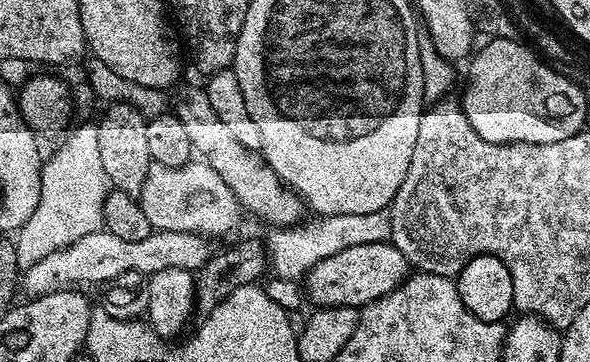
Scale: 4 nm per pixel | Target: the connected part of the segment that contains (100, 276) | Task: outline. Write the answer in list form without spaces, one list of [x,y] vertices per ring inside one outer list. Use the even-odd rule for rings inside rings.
[[[99,230],[92,234],[86,234],[84,238],[80,238],[80,242],[72,242],[72,246],[68,246],[64,250],[56,250],[56,254],[48,254],[48,258],[40,258],[40,262],[36,262],[33,268],[25,269],[24,275],[20,280],[20,288],[26,291],[27,297],[33,298],[35,296],[44,296],[48,292],[56,292],[59,290],[70,290],[75,286],[82,286],[78,284],[100,284],[100,286],[106,286],[111,280],[114,280],[118,275],[124,274],[126,271],[140,271],[144,273],[155,272],[156,270],[172,270],[173,268],[183,268],[189,272],[194,272],[197,269],[203,268],[206,263],[210,261],[212,255],[212,247],[210,248],[211,241],[207,239],[205,235],[197,232],[159,232],[157,230],[151,231],[148,238],[142,239],[140,242],[124,242],[124,238],[116,238],[116,234],[105,230]]]

